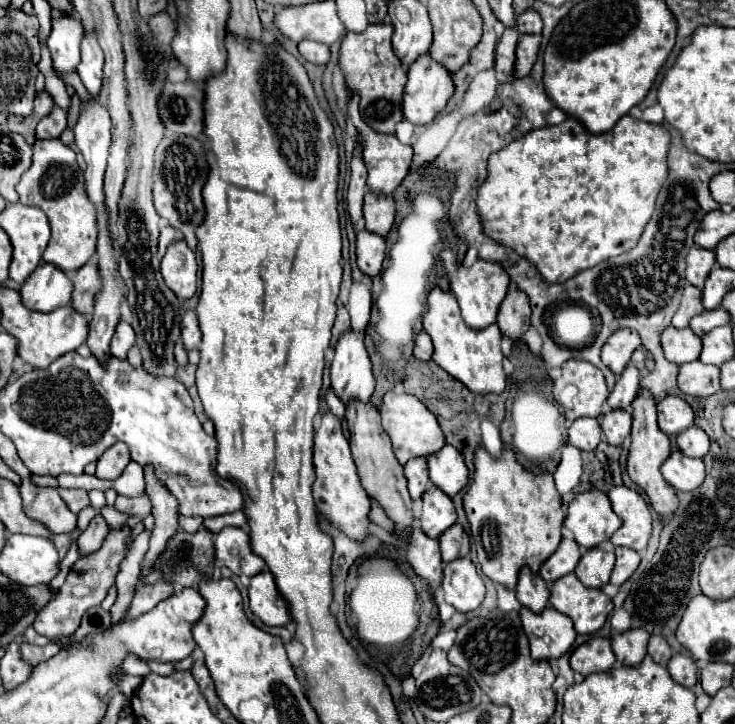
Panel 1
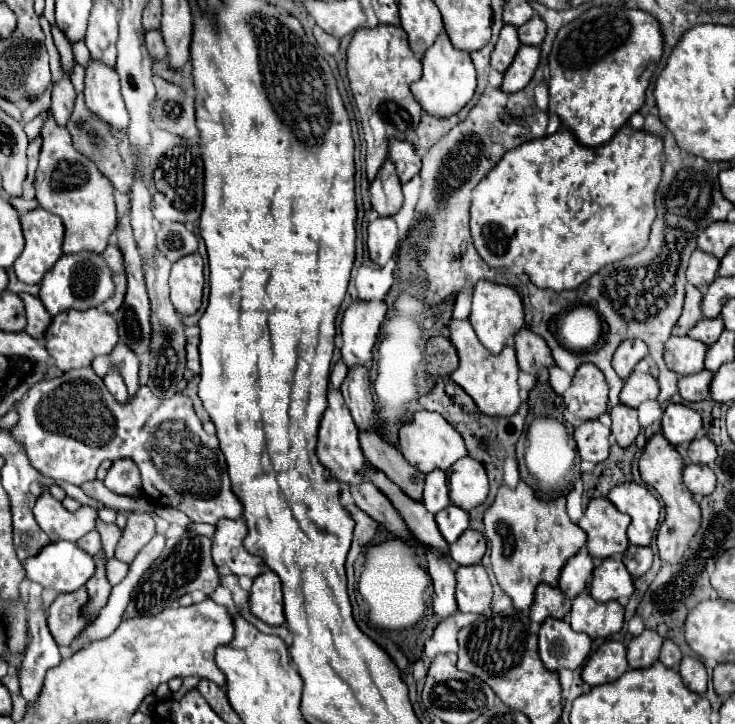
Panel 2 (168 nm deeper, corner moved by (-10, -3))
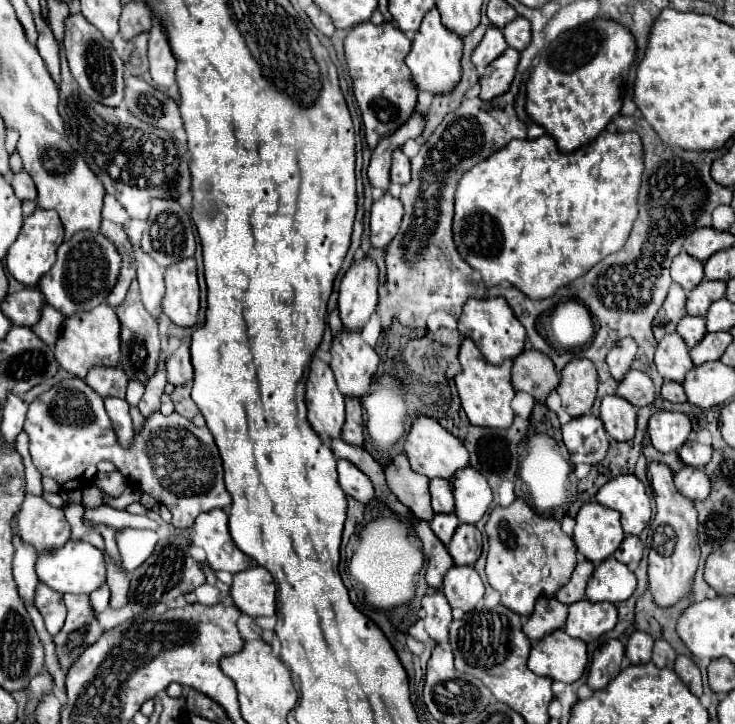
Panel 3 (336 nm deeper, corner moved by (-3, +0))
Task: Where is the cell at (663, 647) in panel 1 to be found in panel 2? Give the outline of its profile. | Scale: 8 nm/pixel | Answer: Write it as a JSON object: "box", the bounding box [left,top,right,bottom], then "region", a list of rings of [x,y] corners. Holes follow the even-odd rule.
{"box":[660,640,682,670],"region":[[[664,640],[662,650],[660,650],[660,662],[662,662],[666,668],[676,670],[678,664],[680,664],[680,660],[682,660],[682,652],[680,652],[680,648],[678,648],[672,640]]]}

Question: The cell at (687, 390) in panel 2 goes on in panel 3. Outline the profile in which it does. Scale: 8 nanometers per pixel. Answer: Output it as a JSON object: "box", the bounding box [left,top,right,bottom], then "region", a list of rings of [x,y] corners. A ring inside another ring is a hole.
{"box":[661,381,687,403],"region":[[[665,381],[661,387],[661,397],[669,399],[673,403],[683,403],[687,401],[687,395],[683,393],[683,385],[681,383],[673,383],[673,381]]]}

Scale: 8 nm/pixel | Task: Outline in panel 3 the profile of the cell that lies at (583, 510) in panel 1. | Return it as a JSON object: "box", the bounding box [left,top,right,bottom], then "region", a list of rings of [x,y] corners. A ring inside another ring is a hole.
{"box":[573,501,625,563],"region":[[[597,501],[585,503],[575,521],[573,541],[579,553],[593,563],[601,563],[611,557],[625,537],[619,523],[619,513],[599,505]]]}

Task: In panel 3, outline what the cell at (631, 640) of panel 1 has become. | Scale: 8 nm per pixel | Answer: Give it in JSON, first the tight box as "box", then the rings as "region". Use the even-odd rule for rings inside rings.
{"box":[625,631,653,663],"region":[[[635,631],[629,635],[627,647],[625,647],[625,657],[629,663],[647,663],[651,661],[651,649],[653,649],[653,637],[643,631]]]}

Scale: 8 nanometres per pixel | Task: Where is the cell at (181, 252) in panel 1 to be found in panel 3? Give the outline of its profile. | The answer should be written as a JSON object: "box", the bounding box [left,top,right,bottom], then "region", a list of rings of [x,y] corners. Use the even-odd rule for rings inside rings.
{"box":[163,259,199,327],"region":[[[183,259],[165,269],[165,297],[163,297],[163,313],[181,327],[191,327],[197,323],[199,313],[199,283],[197,283],[197,267],[195,259]]]}

